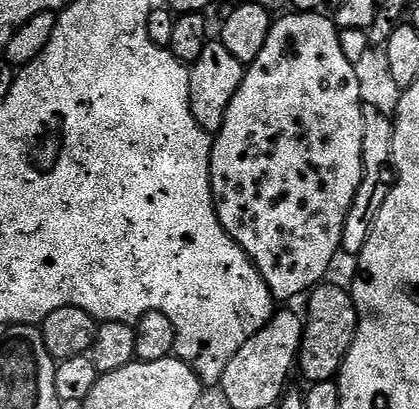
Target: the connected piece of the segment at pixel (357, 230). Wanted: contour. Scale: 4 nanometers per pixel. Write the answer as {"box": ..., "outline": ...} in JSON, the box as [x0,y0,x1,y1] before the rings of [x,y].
{"box":[341,106,395,255],"outline":[[[363,106],[363,126],[365,135],[361,139],[361,155],[363,156],[363,178],[357,187],[357,195],[353,195],[353,203],[347,212],[345,227],[341,235],[341,249],[345,254],[357,255],[365,247],[369,235],[373,231],[373,223],[377,223],[377,215],[381,207],[385,207],[385,199],[395,183],[395,166],[393,164],[393,131],[395,122],[390,116],[376,107]]]}

